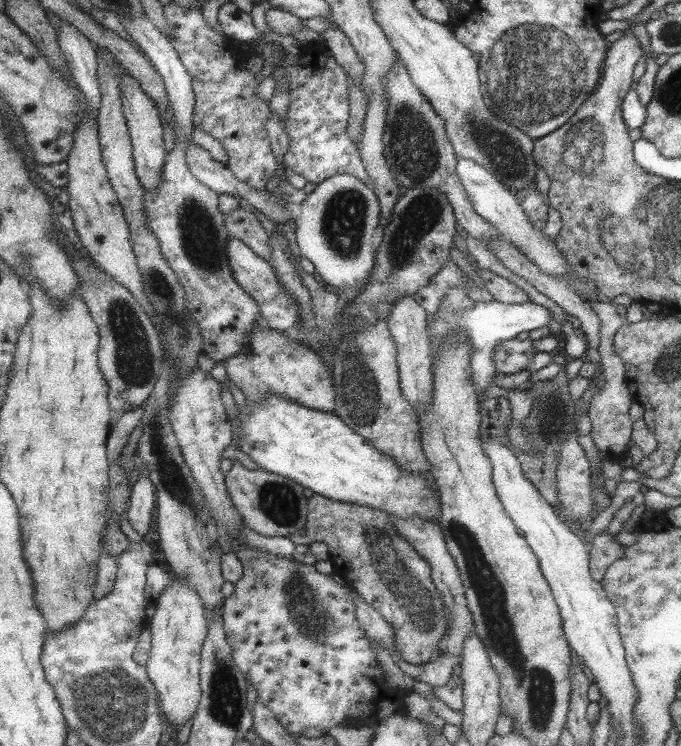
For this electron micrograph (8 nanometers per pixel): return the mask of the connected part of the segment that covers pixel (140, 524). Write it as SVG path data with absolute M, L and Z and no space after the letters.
M139 477L133 484L126 510L127 522L143 538L151 522L151 510L155 506L157 490L147 477Z

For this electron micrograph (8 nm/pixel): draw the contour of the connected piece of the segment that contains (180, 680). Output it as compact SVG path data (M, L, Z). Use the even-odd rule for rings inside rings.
M169 572L169 583L159 593L154 602L154 614L148 621L148 627L151 632L151 653L147 664L147 676L153 681L155 689L159 692L159 701L161 703L160 711L169 722L175 725L177 730L183 724L194 718L199 703L199 688L201 686L201 670L199 669L199 652L201 644L206 640L207 629L206 610L202 604L202 597L192 589L183 576L177 576L175 573Z

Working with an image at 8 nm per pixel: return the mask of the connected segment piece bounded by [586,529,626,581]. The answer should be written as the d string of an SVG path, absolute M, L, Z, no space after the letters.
M605 529L587 542L586 547L589 549L590 572L595 581L600 581L607 567L626 554L624 546L615 540L615 535L605 532Z

